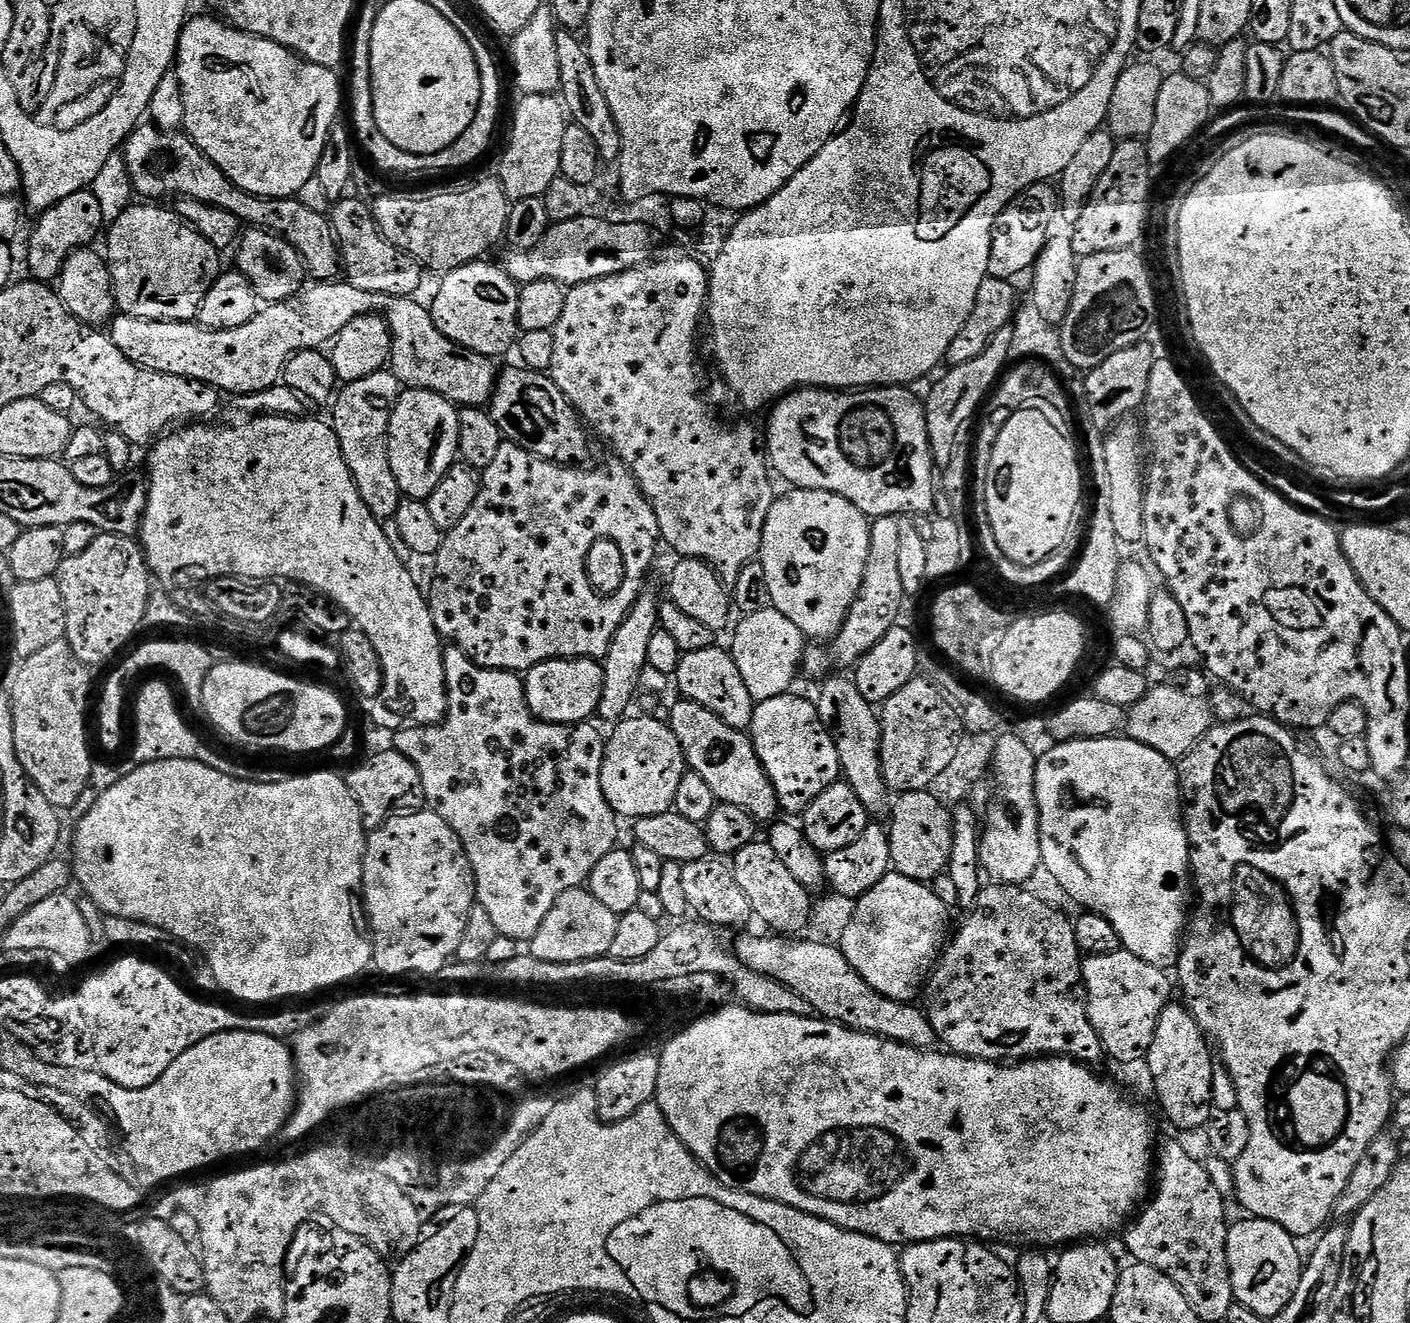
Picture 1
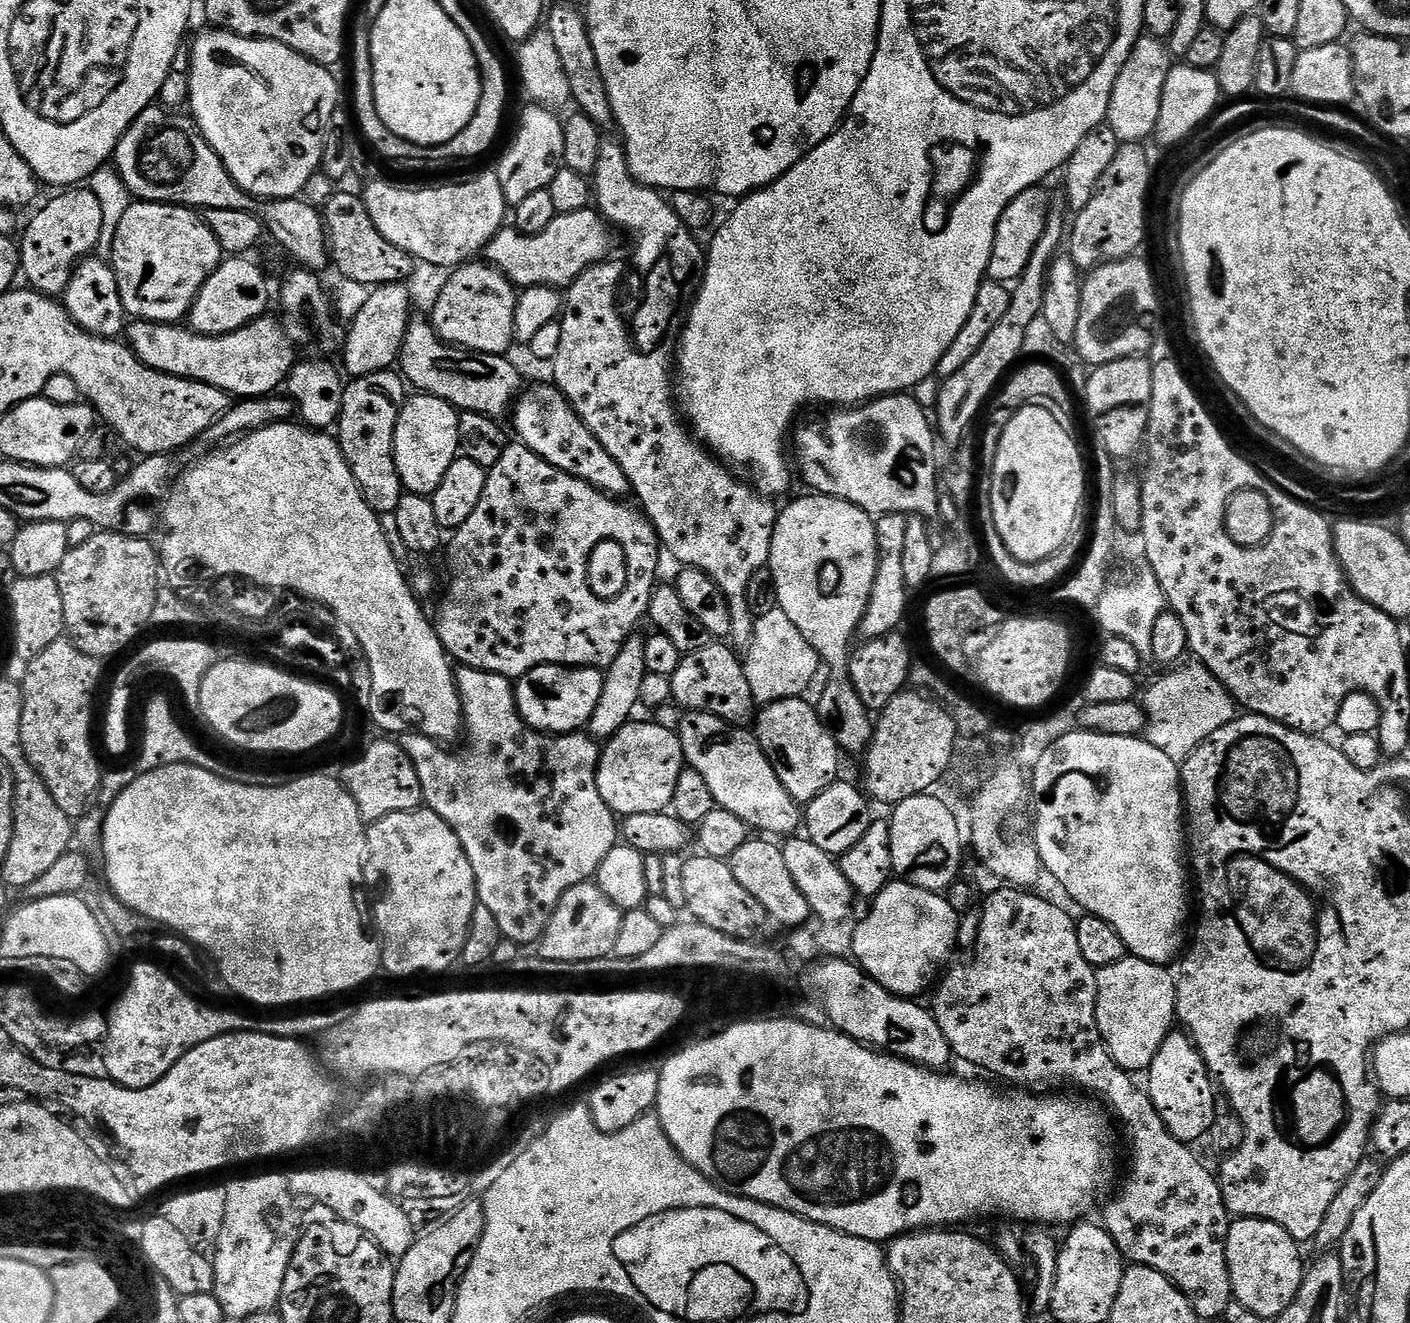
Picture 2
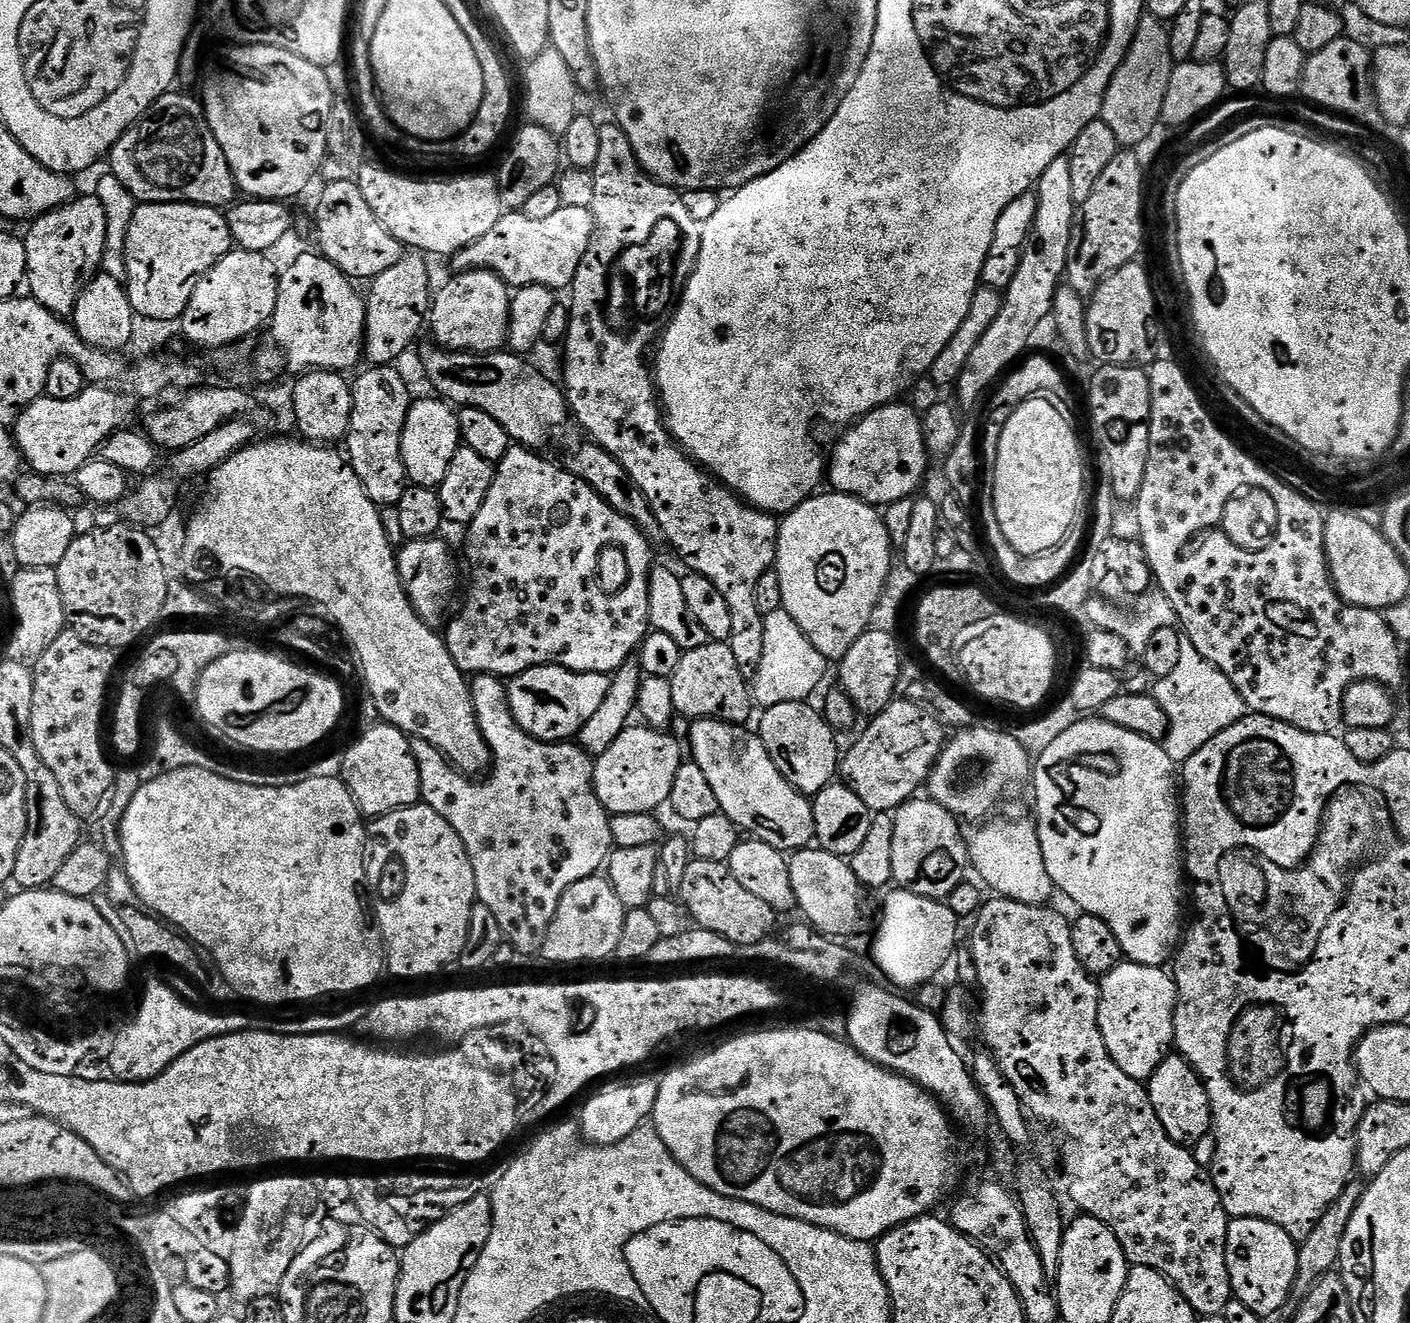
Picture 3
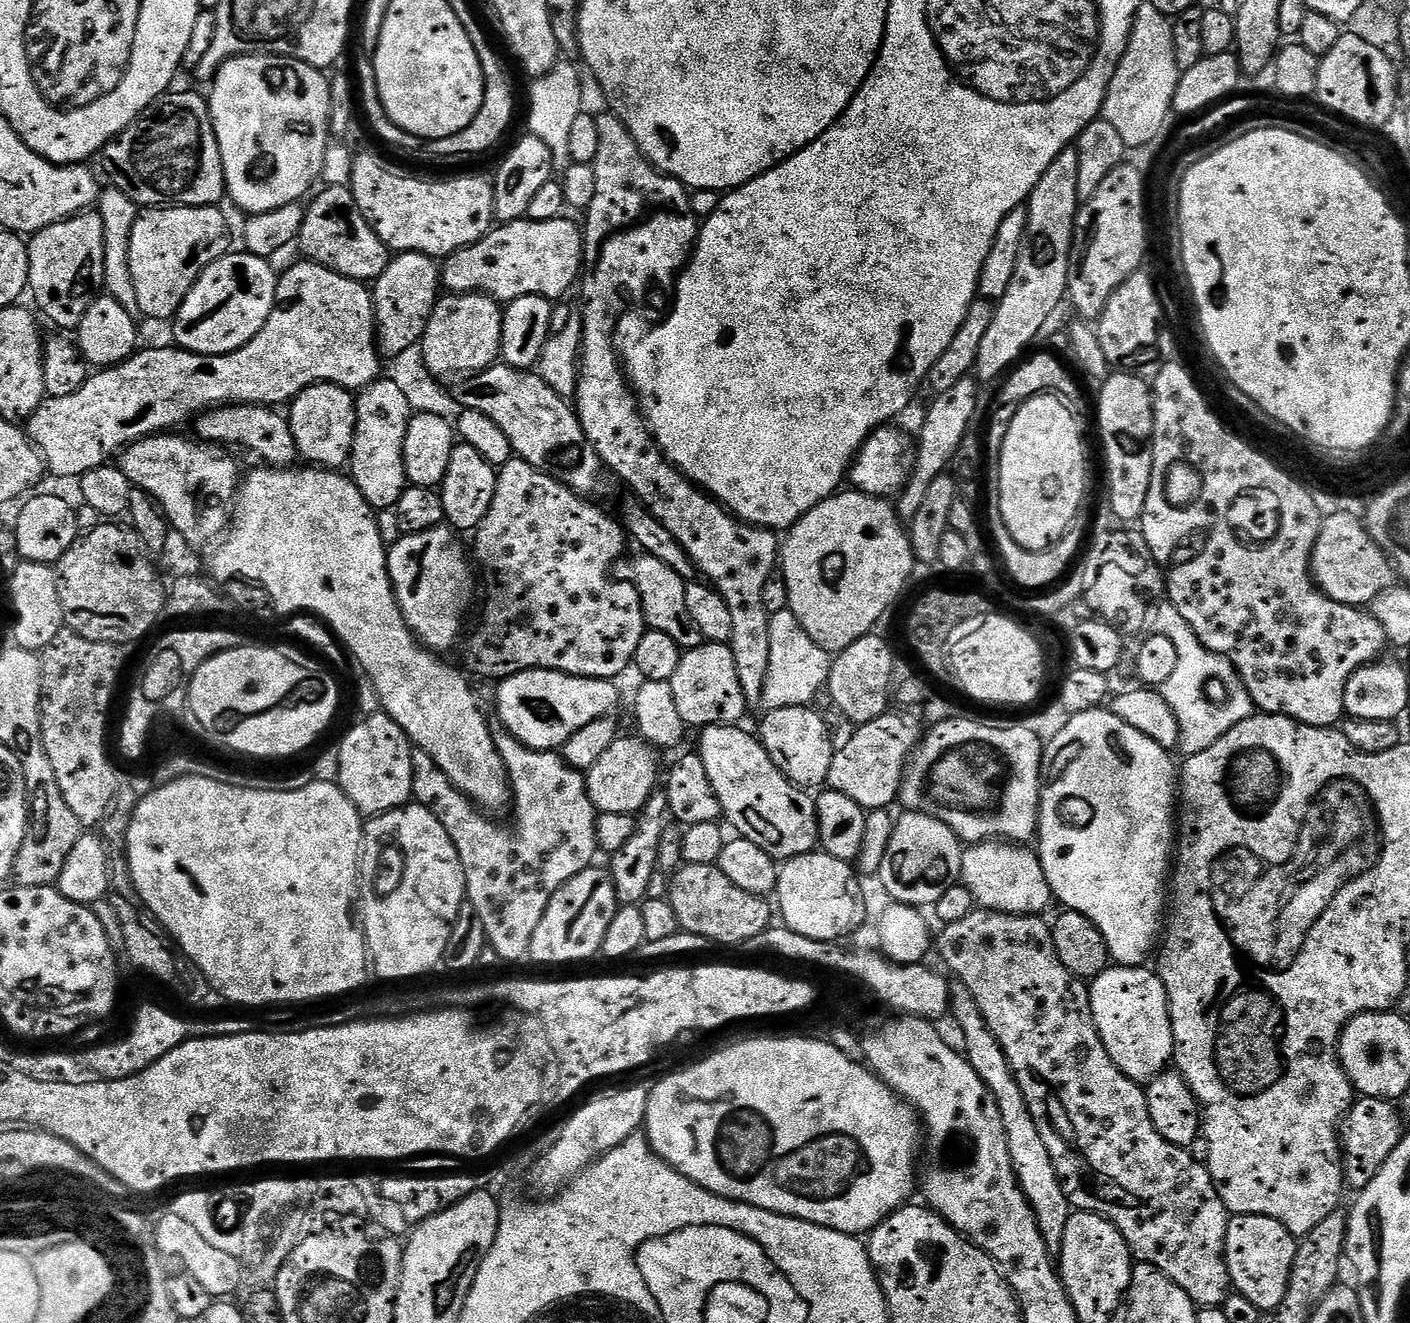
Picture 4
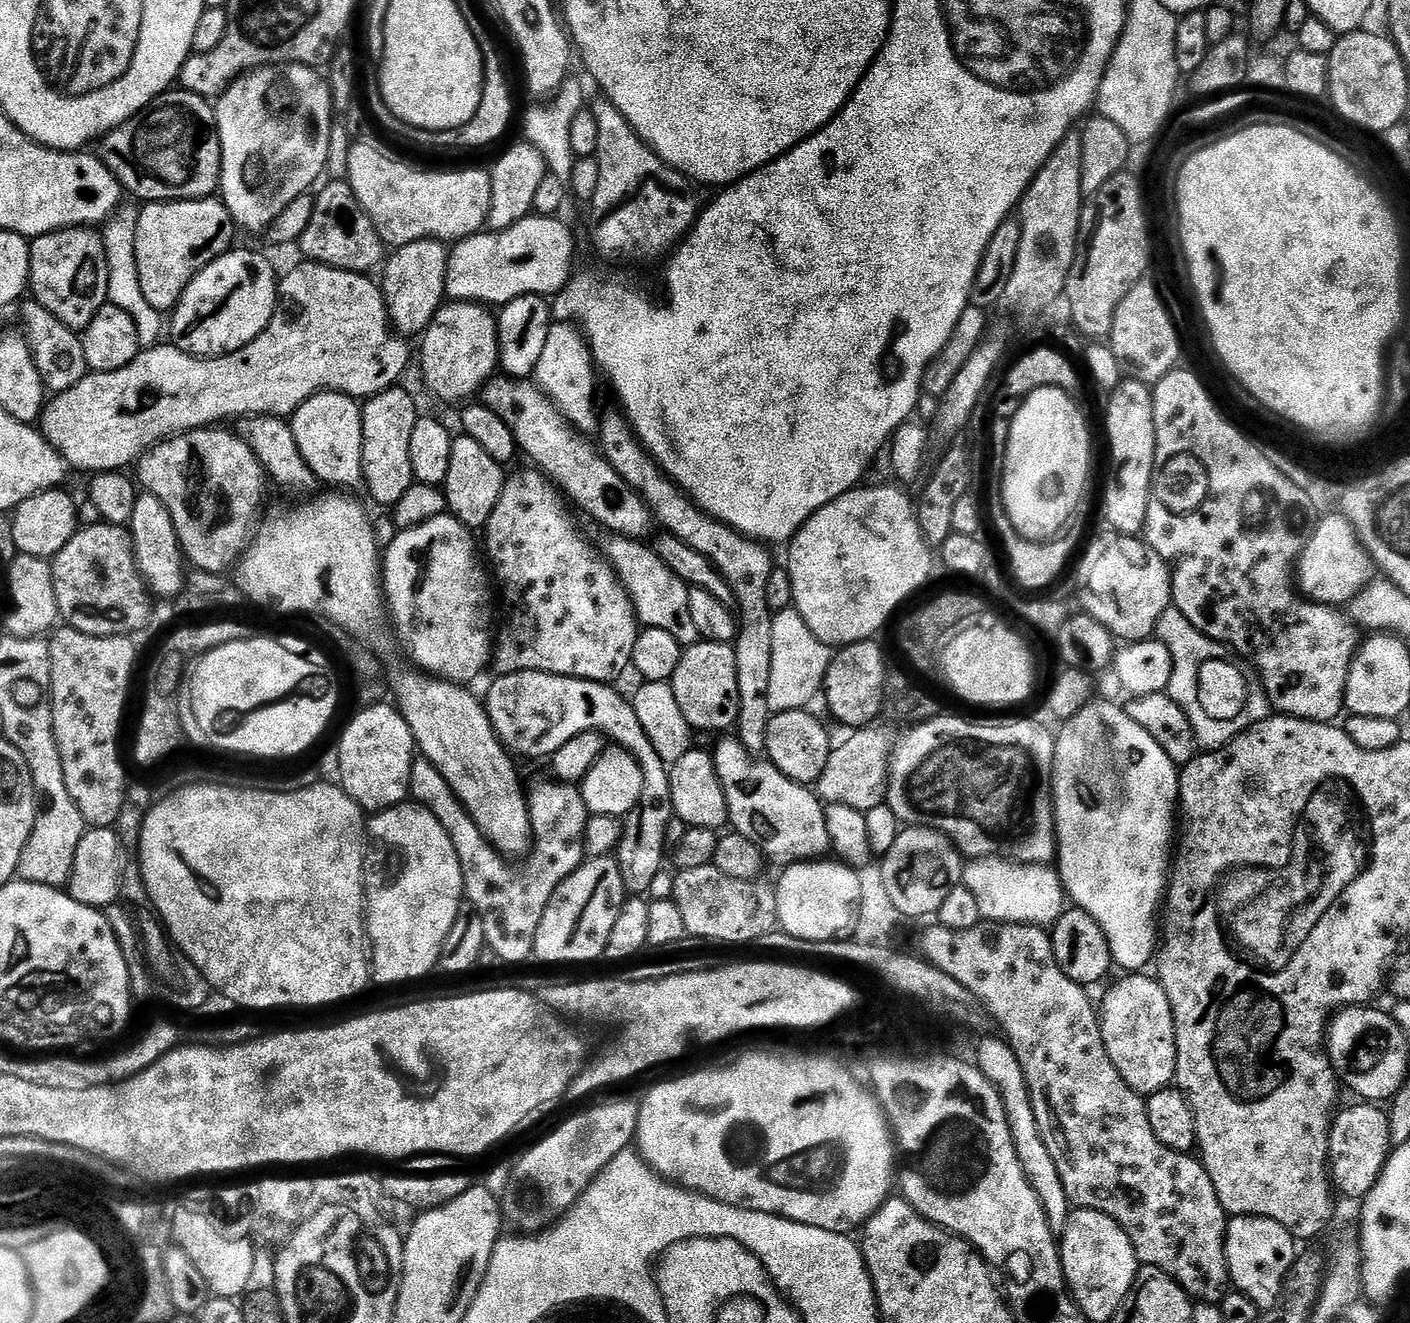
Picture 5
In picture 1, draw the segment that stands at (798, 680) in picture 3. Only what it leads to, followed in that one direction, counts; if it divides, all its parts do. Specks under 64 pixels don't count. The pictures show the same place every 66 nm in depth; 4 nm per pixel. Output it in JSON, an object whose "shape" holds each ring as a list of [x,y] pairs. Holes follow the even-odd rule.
{"shape":[[[774,607],[758,610],[758,614],[750,614],[739,621],[736,633],[732,636],[730,651],[738,671],[742,673],[742,682],[746,682],[746,690],[750,690],[750,698],[757,704],[770,698],[789,695],[793,691],[792,683],[802,672],[806,651],[806,634]]]}

